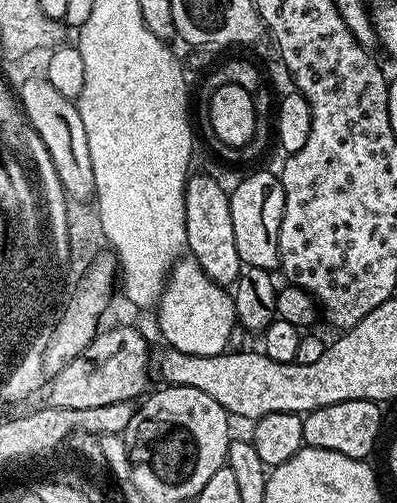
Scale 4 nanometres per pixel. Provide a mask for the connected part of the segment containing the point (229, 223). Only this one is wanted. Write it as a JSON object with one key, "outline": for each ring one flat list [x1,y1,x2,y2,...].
{"outline":[[192,173,187,179,185,236,190,257,218,286,234,287,239,280,241,263,237,256,237,240,233,236,233,212,228,187,223,187,207,174]]}

